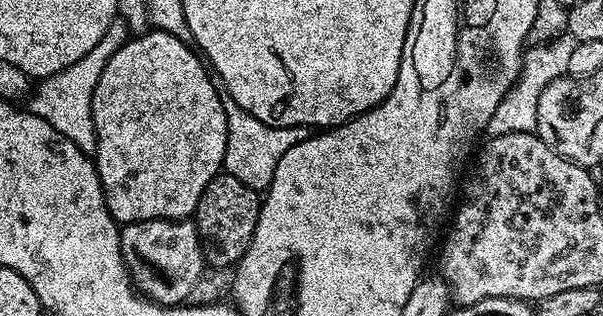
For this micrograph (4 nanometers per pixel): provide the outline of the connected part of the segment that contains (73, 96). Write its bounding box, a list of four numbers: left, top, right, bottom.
[29,18,129,153]

